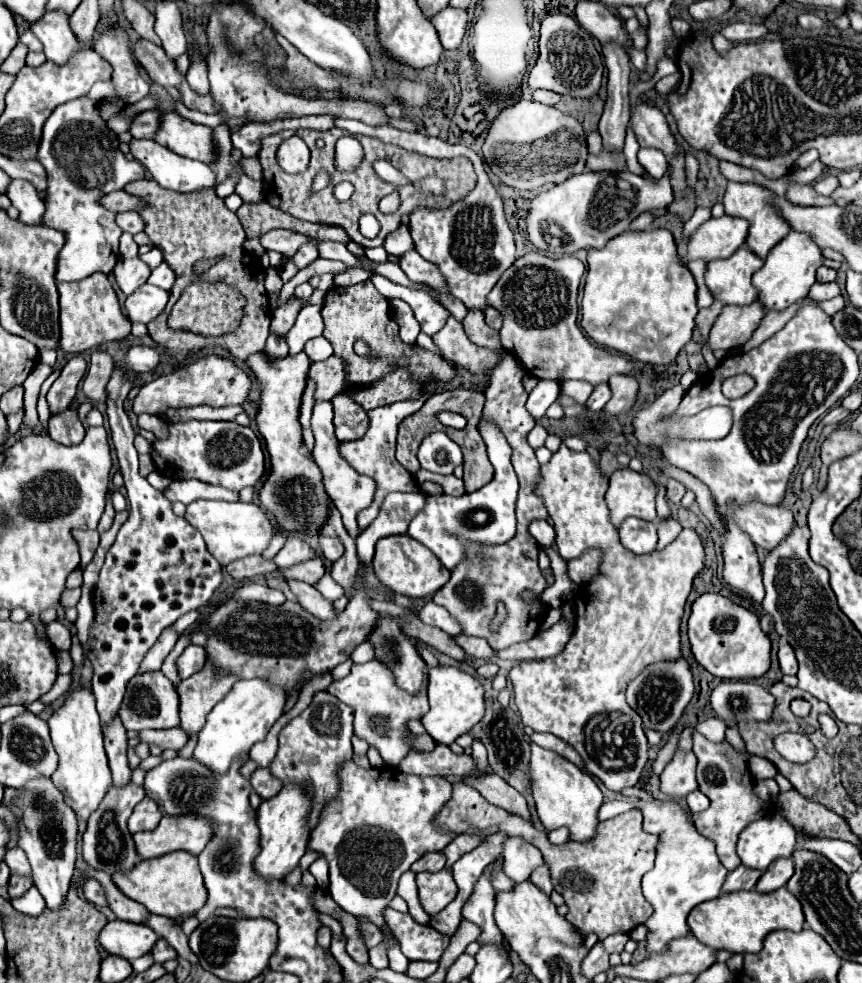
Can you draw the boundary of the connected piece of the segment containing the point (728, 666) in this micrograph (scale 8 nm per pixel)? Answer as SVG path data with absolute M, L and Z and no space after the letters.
M702 594L692 604L688 638L696 662L712 676L722 680L758 678L770 668L770 640L760 630L758 616L734 604L730 598L724 598L722 594Z

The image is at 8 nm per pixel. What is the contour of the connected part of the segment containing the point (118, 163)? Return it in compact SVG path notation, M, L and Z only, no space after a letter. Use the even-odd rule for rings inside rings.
M76 98L72 102L60 104L60 108L56 108L44 124L40 148L36 152L36 160L46 168L48 174L44 200L46 212L42 224L60 230L66 238L56 260L56 282L78 282L96 272L112 272L120 258L118 238L122 230L114 222L114 212L102 208L98 204L98 198L106 192L122 190L124 184L132 180L144 178L142 164L128 162L124 154L116 148L116 142L112 142L108 150L100 146L98 128L104 128L102 132L108 132L106 124L100 118L98 106L88 98ZM104 162L108 162L110 170L102 170L106 168Z

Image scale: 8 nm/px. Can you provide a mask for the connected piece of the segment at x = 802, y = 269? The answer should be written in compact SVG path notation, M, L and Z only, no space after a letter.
M790 232L770 250L764 266L752 276L752 284L760 292L758 300L766 306L766 310L784 310L790 304L806 298L808 290L816 282L816 270L822 266L822 262L822 248L812 240L812 236L804 236L804 232Z

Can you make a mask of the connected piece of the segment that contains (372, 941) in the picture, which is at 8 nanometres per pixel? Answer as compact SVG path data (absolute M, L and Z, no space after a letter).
M360 920L360 926L362 926L362 930L364 930L364 942L366 942L368 948L370 948L370 946L378 946L378 944L384 940L382 930L376 928L372 922Z

